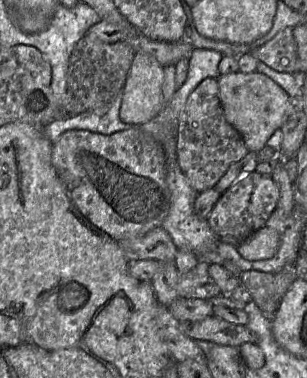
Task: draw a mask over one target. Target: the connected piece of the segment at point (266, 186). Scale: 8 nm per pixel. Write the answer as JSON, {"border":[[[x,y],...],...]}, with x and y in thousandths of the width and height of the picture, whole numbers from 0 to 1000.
{"border":[[[818,455],[739,500],[684,558],[674,585],[710,632],[772,653],[827,614],[866,598],[909,534],[906,500],[883,466]]]}

